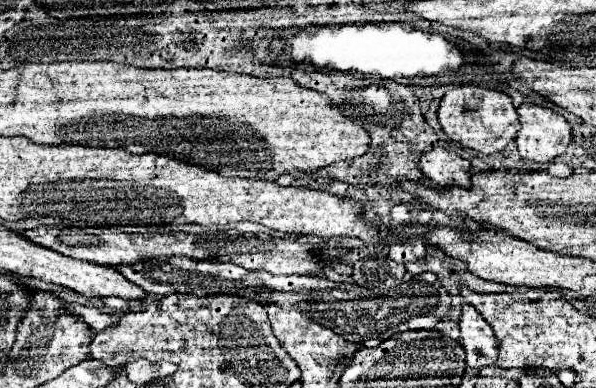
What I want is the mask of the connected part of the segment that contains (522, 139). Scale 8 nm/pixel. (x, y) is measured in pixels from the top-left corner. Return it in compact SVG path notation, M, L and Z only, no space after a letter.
M536 104L518 108L522 128L516 134L518 152L532 162L552 162L562 156L572 140L570 124L564 116Z

